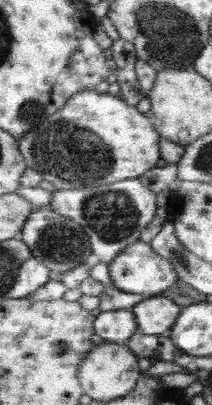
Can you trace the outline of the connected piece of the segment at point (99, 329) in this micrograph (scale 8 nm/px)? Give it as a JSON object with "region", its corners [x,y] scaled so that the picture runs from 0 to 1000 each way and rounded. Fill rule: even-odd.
{"region":[[[599,763],[472,770],[439,788],[439,822],[491,844],[590,852],[646,810],[637,783]]]}

